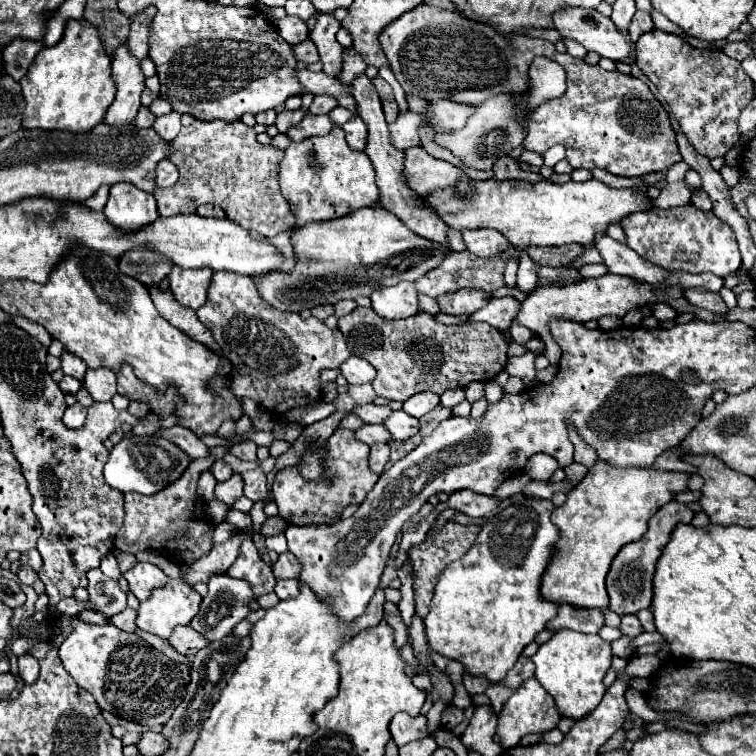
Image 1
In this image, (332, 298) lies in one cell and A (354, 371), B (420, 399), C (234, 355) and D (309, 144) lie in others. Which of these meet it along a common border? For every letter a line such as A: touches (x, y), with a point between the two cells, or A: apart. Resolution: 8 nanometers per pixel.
A: apart
B: apart
C: touches (269, 303)
D: touches (337, 217)

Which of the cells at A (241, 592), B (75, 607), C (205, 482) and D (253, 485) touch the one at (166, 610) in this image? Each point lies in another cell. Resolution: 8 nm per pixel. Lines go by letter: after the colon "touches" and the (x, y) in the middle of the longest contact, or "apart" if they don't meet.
A: touches (198, 611)
B: apart
C: apart
D: apart

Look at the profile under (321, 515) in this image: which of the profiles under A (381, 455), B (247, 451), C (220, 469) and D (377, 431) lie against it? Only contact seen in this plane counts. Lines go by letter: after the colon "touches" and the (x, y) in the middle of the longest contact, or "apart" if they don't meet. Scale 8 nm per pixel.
A: touches (367, 463)
B: apart
C: apart
D: touches (361, 439)

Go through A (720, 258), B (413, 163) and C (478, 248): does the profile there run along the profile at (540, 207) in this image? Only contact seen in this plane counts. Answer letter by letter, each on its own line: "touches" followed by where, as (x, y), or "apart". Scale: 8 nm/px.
A: touches (635, 211)
B: touches (444, 187)
C: touches (492, 229)

